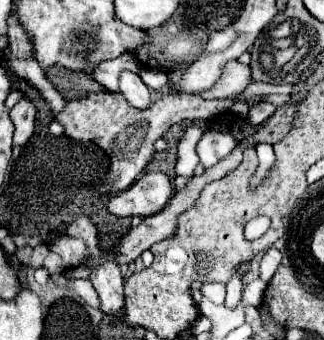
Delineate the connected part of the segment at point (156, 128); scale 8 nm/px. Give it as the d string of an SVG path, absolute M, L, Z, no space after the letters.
M97 91L97 93L89 93L87 97L81 97L75 101L67 101L67 107L55 119L65 127L67 137L77 139L77 141L91 141L109 155L111 169L105 175L103 183L99 185L99 193L109 195L109 193L119 193L127 189L141 175L143 167L153 159L155 139L161 137L171 125L181 123L185 119L205 121L213 113L229 111L231 103L233 103L231 99L205 101L199 95L169 93L157 99L151 107L139 111L137 107L131 107L121 93Z

